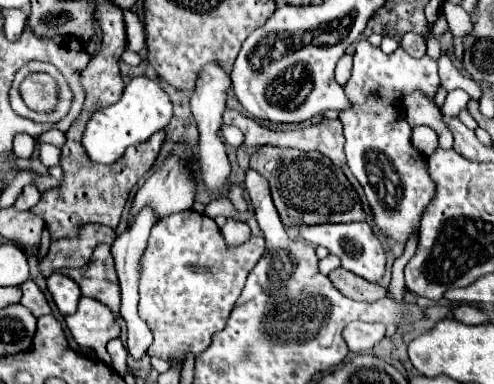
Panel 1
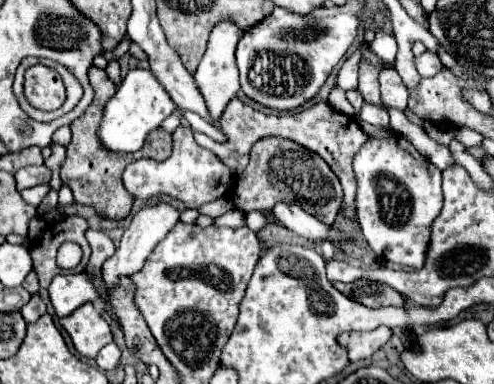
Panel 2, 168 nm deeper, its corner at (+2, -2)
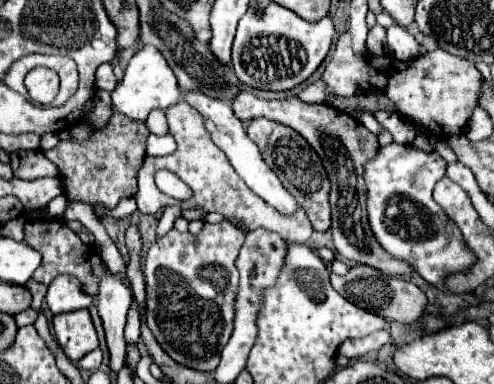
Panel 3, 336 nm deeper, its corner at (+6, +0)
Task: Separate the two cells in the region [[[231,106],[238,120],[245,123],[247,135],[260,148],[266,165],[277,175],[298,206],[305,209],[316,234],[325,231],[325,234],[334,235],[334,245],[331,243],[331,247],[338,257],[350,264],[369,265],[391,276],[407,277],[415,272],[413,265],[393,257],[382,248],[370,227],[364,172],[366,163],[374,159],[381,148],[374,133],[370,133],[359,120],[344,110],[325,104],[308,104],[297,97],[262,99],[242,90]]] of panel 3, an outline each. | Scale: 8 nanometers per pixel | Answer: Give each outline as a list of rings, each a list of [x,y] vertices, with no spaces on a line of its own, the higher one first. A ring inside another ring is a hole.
[[[250,91],[238,93],[231,104],[239,121],[248,124],[254,117],[266,117],[287,125],[300,133],[316,150],[330,180],[329,204],[331,226],[329,235],[334,235],[334,249],[338,257],[352,264],[369,265],[384,274],[407,277],[415,272],[413,265],[390,255],[376,240],[370,227],[367,210],[367,187],[364,180],[365,166],[380,150],[378,137],[370,133],[359,120],[344,110],[325,104],[308,104],[297,97],[262,99]]]
[[[254,117],[245,126],[247,135],[260,148],[266,165],[277,175],[280,183],[291,193],[298,206],[305,209],[316,234],[319,234],[320,231],[328,234],[331,226],[330,180],[328,180],[328,174],[320,157],[316,154],[316,150],[300,133],[278,121],[266,117]]]

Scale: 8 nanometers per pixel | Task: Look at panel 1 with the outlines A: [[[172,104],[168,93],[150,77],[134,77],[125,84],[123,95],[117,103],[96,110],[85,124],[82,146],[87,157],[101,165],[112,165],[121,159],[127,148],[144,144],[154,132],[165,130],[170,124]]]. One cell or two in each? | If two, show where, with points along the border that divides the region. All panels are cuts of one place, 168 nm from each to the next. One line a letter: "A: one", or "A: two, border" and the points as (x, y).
A: one

